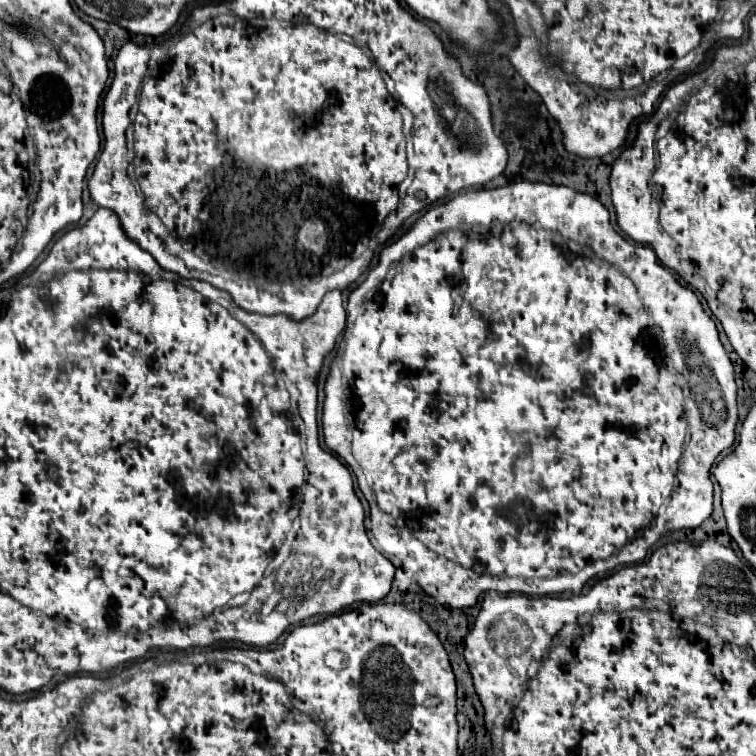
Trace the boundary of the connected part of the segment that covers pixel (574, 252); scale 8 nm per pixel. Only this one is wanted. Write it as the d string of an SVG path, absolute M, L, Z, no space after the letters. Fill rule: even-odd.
M519 182L519 184L509 184L505 188L493 188L493 190L473 190L465 194L457 194L445 204L433 206L431 210L423 213L423 216L415 222L415 226L403 234L397 242L385 246L379 254L377 266L369 272L363 284L359 284L351 294L347 302L347 328L343 334L341 350L337 358L333 360L331 374L325 382L325 404L323 404L323 438L325 446L337 454L345 464L351 468L351 472L357 476L359 490L363 492L365 500L369 502L369 520L371 520L371 532L377 540L377 546L393 554L401 560L401 568L405 572L411 572L417 580L417 584L433 596L439 604L449 606L449 608L467 608L475 606L477 598L485 590L495 590L501 594L511 594L511 592L523 592L529 596L543 596L543 594L559 594L565 590L579 592L585 582L591 578L555 578L555 576L573 576L575 572L581 572L585 566L595 564L595 562L605 562L611 560L609 566L623 566L623 564L639 564L647 550L669 530L687 530L687 528L697 528L701 526L713 512L713 482L711 482L711 466L717 460L721 452L731 448L735 442L735 424L737 424L737 386L735 386L735 376L733 376L733 364L719 340L715 322L703 312L697 296L679 284L673 274L659 264L659 258L649 246L643 244L631 244L609 222L609 212L607 208L593 198L591 194L577 192L567 186L555 186L555 184L543 184L543 182ZM423 546L429 548L431 552L439 556L423 556Z

